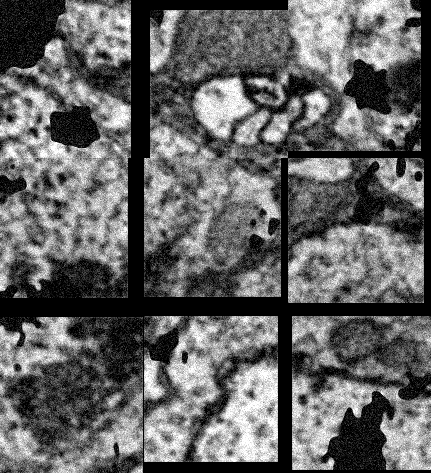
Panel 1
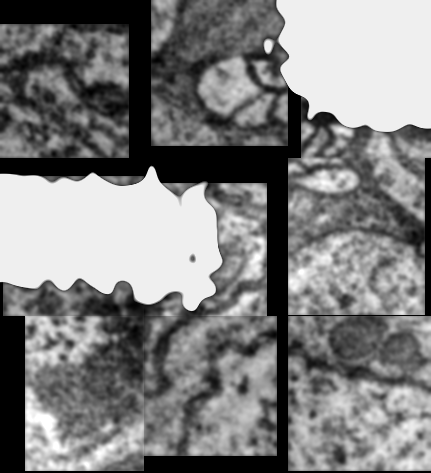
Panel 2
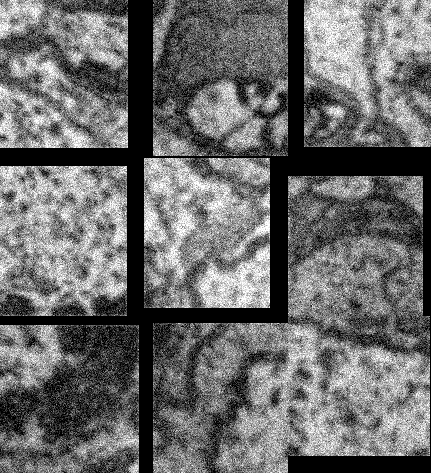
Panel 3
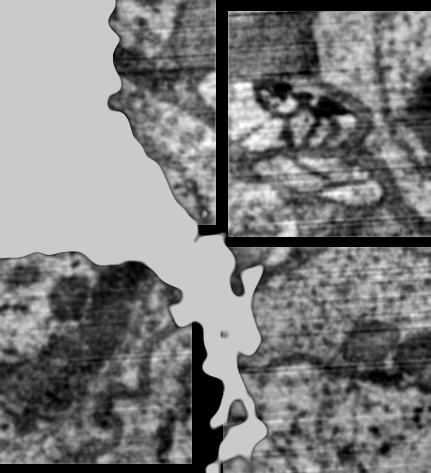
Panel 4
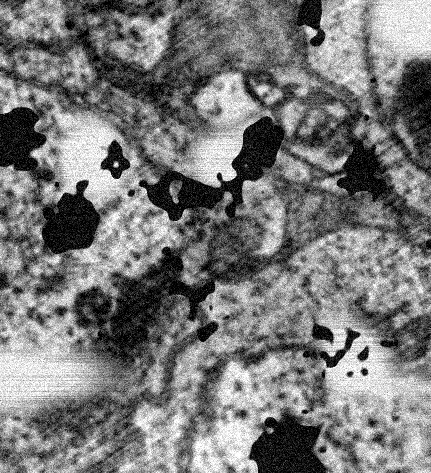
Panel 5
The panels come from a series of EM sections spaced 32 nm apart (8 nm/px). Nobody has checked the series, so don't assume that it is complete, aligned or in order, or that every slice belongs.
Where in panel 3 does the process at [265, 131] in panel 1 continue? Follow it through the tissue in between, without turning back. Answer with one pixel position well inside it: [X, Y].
[281, 127]

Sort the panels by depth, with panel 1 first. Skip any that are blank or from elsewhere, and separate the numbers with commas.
1, 2, 3, 4, 5

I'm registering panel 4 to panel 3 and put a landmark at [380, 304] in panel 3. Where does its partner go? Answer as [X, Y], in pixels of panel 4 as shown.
[382, 309]

